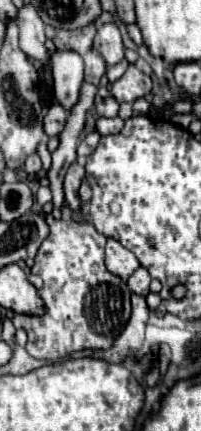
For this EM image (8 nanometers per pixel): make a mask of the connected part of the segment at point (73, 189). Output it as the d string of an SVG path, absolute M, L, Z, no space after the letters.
M77 162L69 166L67 176L65 176L65 200L67 200L67 206L69 206L71 210L79 210L79 208L81 208L79 184L81 184L83 176L85 176L83 166L79 166Z

